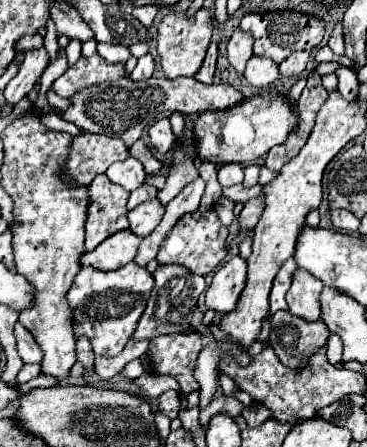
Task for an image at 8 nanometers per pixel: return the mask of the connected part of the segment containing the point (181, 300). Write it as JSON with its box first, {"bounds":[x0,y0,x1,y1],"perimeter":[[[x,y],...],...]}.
{"bounds":[133,265,207,341],"perimeter":[[[159,265],[153,273],[155,277],[155,289],[151,293],[151,299],[147,301],[147,309],[137,325],[137,331],[133,335],[135,341],[143,339],[155,339],[159,335],[167,333],[179,333],[185,331],[191,325],[191,317],[195,311],[195,303],[199,295],[207,289],[205,277],[195,275],[189,271],[189,267],[179,267],[179,265]]]}

